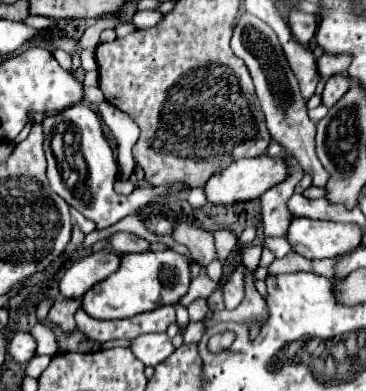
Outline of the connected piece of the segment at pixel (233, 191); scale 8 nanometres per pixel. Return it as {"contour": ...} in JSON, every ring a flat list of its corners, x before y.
{"contour":[[261,156,261,158,249,158,249,160,241,160,241,162,233,162,231,166,227,166,225,170,221,170,219,174,213,174,203,190,205,196,211,204,237,204,237,202,247,202,247,200,255,200,259,198,265,190,269,190,269,186,275,186,277,182,281,182,281,178,285,178,285,174,289,174,289,170,283,166,285,162,273,160,269,156]]}

